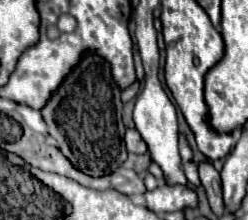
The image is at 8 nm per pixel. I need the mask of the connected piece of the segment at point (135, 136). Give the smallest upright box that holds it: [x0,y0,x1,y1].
[123,129,147,153]

